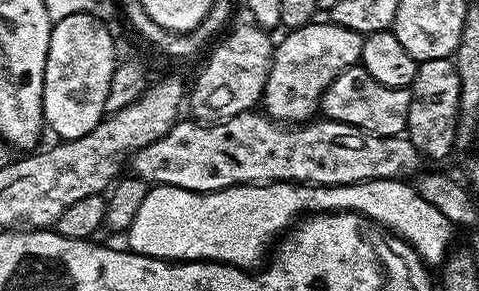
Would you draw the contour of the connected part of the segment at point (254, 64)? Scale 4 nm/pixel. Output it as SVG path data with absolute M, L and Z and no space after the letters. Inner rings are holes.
M252 23L234 24L229 32L212 46L209 58L187 93L187 109L201 123L226 121L252 110L262 100L269 68L273 62L275 41L266 30Z

